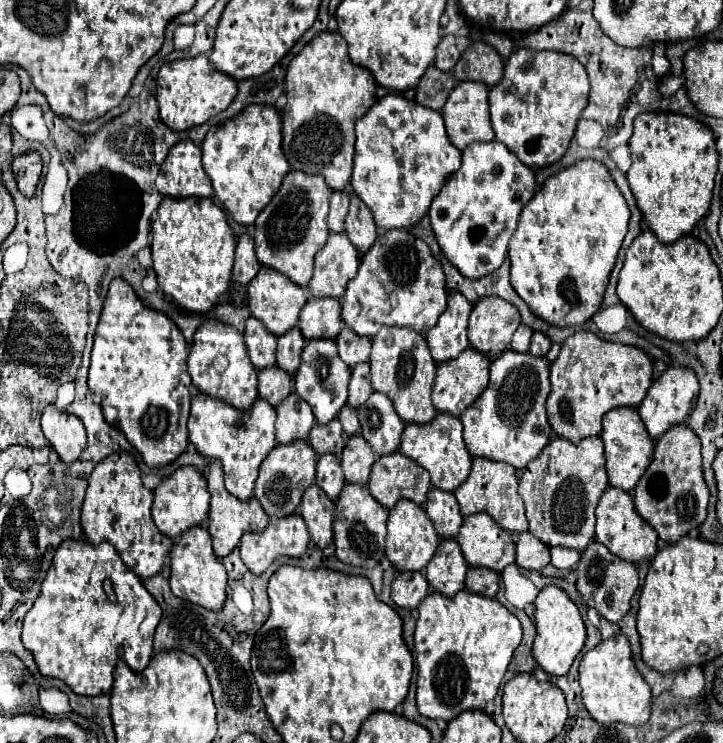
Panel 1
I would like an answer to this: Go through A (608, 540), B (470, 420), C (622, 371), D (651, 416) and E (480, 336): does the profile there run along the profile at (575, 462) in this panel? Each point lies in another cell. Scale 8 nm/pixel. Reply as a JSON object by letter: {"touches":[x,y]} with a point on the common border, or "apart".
{"A":{"touches":[595,512]},"B":{"touches":[538,453]},"C":{"touches":[572,441]},"D":"apart","E":"apart"}

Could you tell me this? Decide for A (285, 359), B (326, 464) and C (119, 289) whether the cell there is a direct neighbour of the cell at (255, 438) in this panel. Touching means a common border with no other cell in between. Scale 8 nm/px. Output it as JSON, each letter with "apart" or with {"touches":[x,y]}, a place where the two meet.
{"A":"apart","B":"apart","C":{"touches":[188,417]}}

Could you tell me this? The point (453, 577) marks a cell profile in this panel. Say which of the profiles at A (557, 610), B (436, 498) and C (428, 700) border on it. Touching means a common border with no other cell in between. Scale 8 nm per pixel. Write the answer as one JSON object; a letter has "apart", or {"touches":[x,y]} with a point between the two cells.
{"A":"apart","B":{"touches":[447,538]},"C":{"touches":[445,594]}}

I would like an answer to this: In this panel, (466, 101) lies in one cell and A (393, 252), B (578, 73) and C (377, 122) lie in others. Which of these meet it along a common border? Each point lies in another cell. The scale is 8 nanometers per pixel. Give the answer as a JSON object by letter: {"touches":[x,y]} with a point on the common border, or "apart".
{"A":"apart","B":{"touches":[489,114]},"C":{"touches":[446,132]}}

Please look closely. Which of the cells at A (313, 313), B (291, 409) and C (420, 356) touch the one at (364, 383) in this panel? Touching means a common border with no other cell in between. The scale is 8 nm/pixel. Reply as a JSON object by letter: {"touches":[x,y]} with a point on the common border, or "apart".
{"A":"apart","B":"apart","C":{"touches":[370,376]}}

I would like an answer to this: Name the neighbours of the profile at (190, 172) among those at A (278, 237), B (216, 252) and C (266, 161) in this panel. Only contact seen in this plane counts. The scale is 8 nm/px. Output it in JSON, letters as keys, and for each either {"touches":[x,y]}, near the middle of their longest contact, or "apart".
{"A":"apart","B":{"touches":[188,196]},"C":{"touches":[205,172]}}

